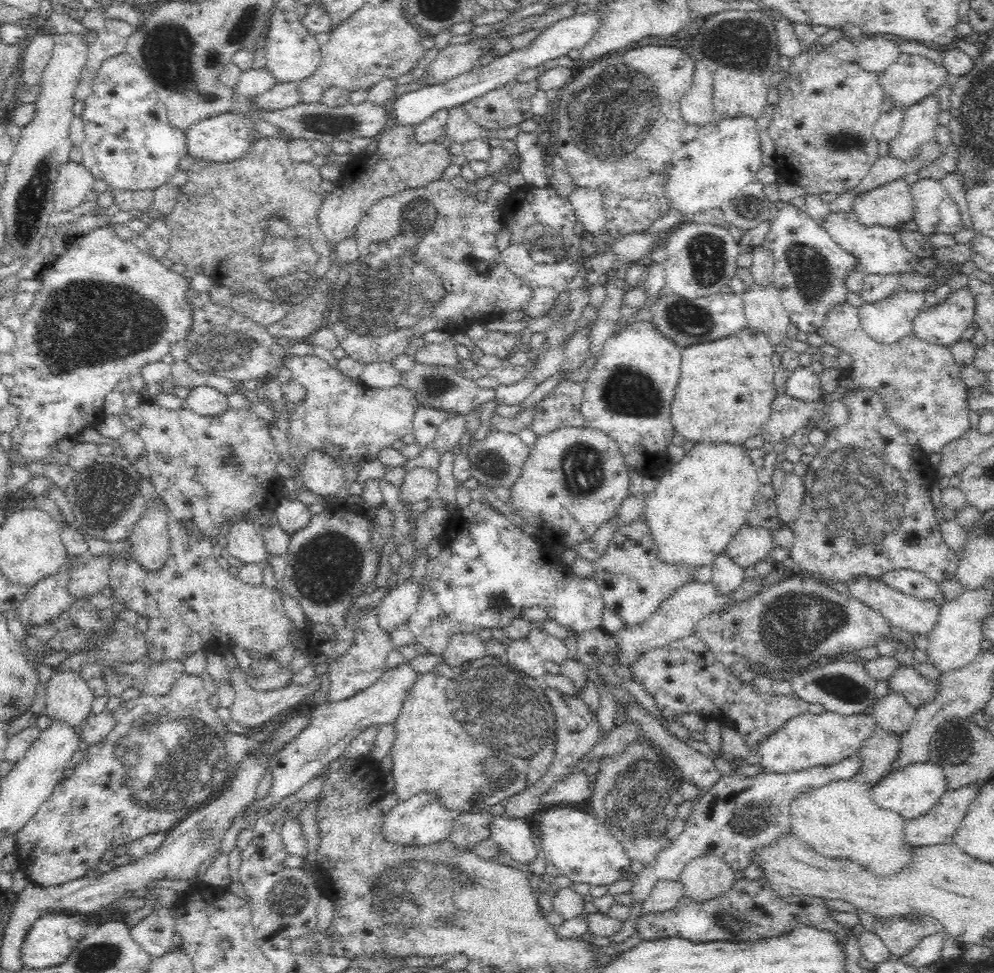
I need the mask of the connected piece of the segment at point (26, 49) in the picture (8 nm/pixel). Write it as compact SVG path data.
M42 29L39 35L23 45L23 68L20 80L22 85L39 84L44 67L52 56L55 34L54 31Z

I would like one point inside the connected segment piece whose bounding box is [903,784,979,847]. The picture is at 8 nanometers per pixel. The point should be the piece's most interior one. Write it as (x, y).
(939, 825)

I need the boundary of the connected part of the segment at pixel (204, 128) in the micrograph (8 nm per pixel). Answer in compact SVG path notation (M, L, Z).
M233 110L200 120L184 131L187 155L192 155L195 160L204 159L214 162L232 162L232 160L242 158L250 150L252 144L260 138L254 128L254 119Z

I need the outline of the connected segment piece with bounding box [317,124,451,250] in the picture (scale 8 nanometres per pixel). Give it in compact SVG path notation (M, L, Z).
M394 124L378 134L377 139L377 149L371 158L362 158L360 162L348 163L348 168L342 170L340 184L337 181L334 182L334 188L328 191L327 195L323 198L322 204L319 206L317 212L319 229L326 237L326 241L328 241L332 250L342 240L346 240L345 238L355 236L360 219L375 202L381 201L382 198L389 197L397 192L406 189L417 189L418 187L426 186L429 182L440 180L445 167L451 164L449 149L444 148L444 146L435 141L418 142L416 137L414 137L413 126Z

